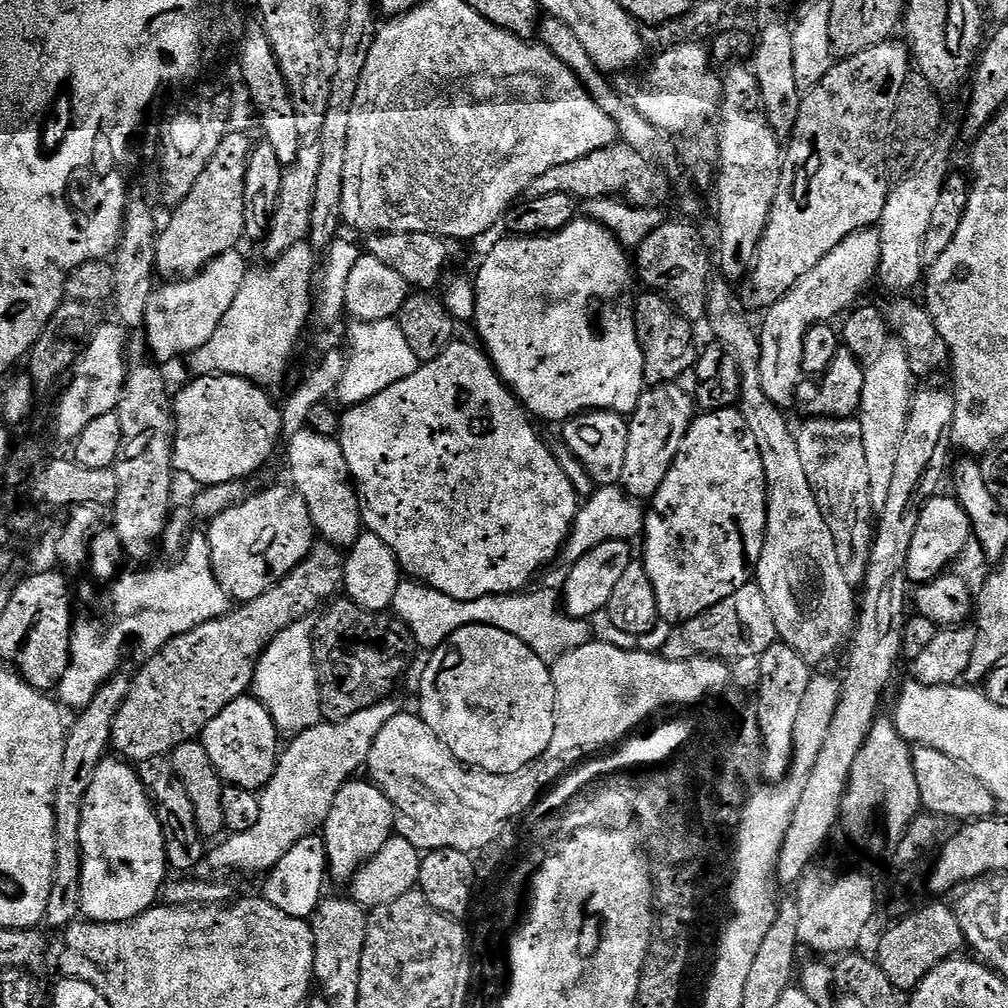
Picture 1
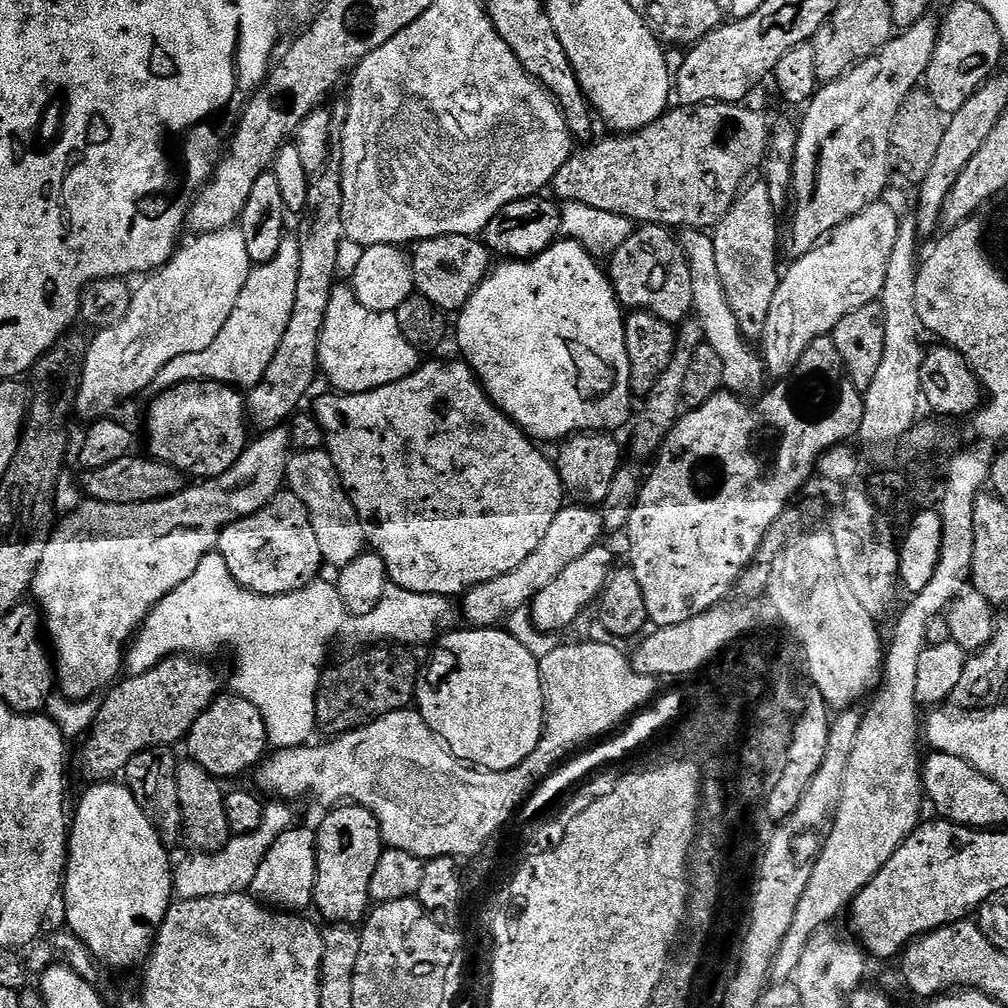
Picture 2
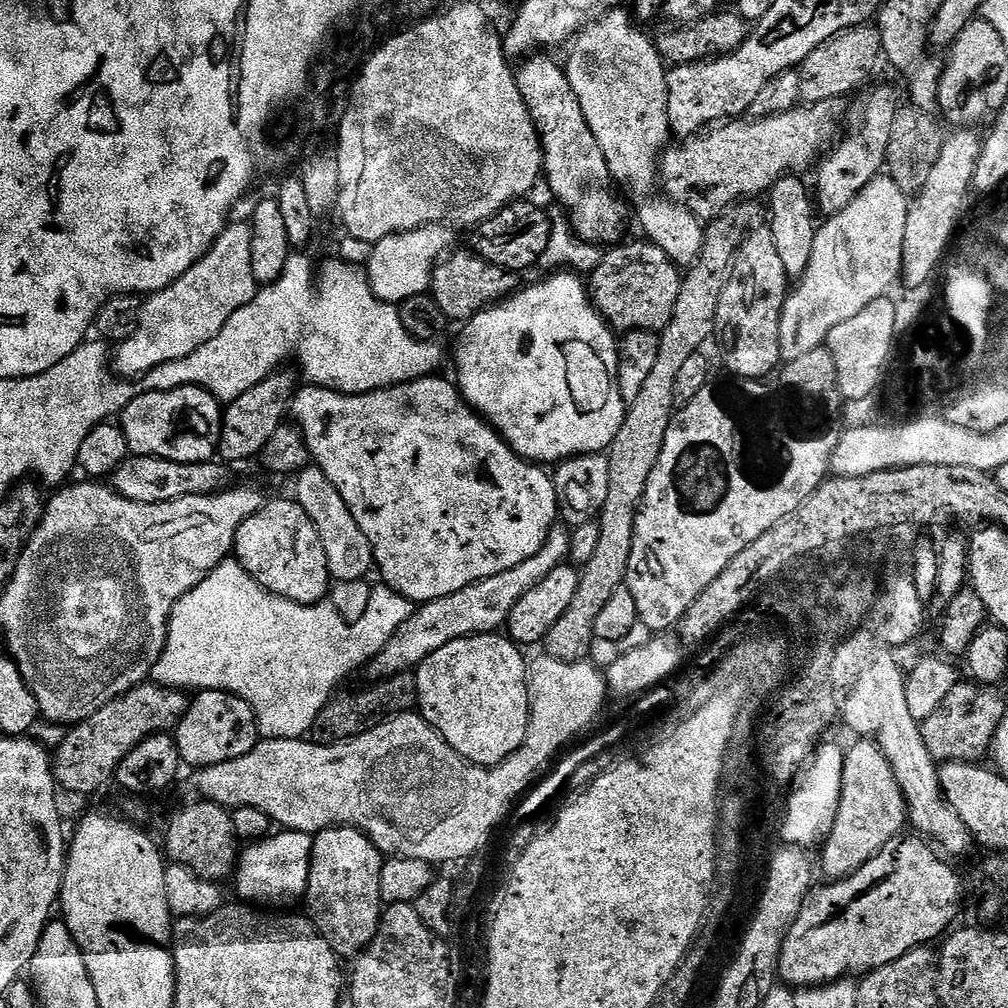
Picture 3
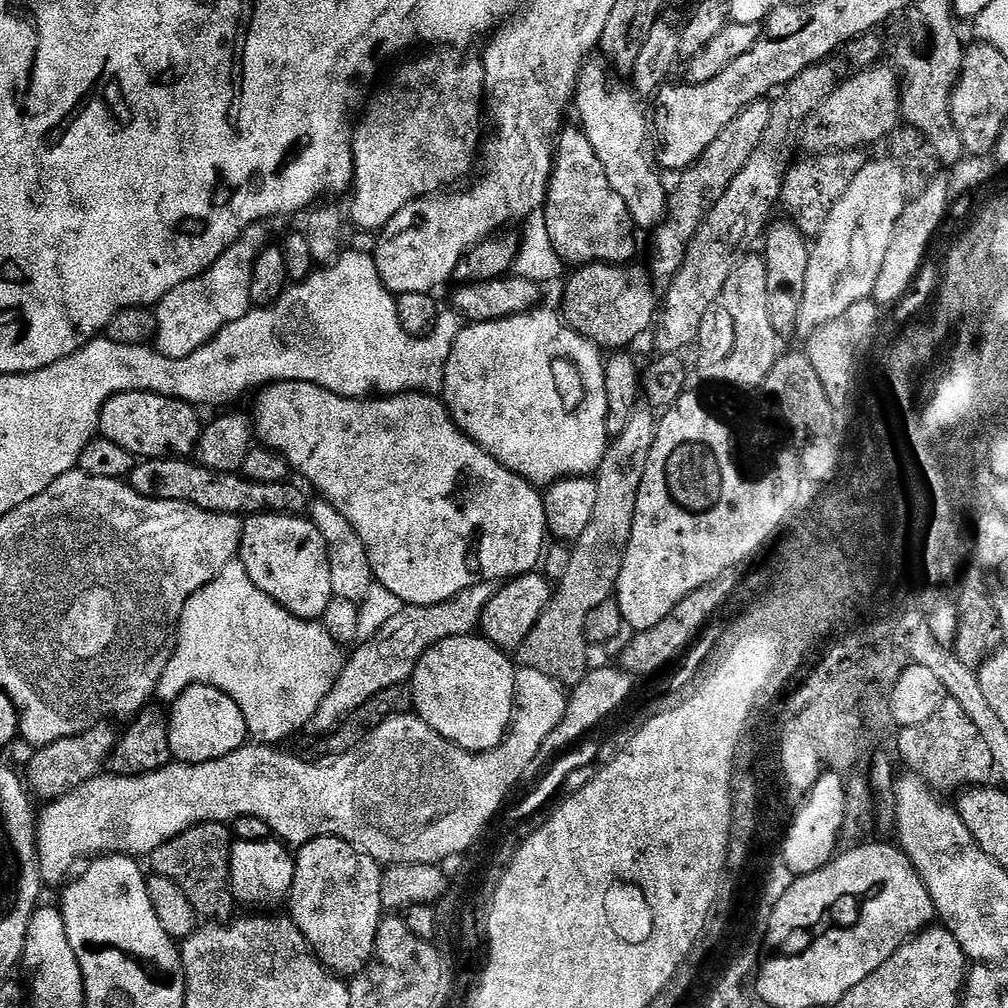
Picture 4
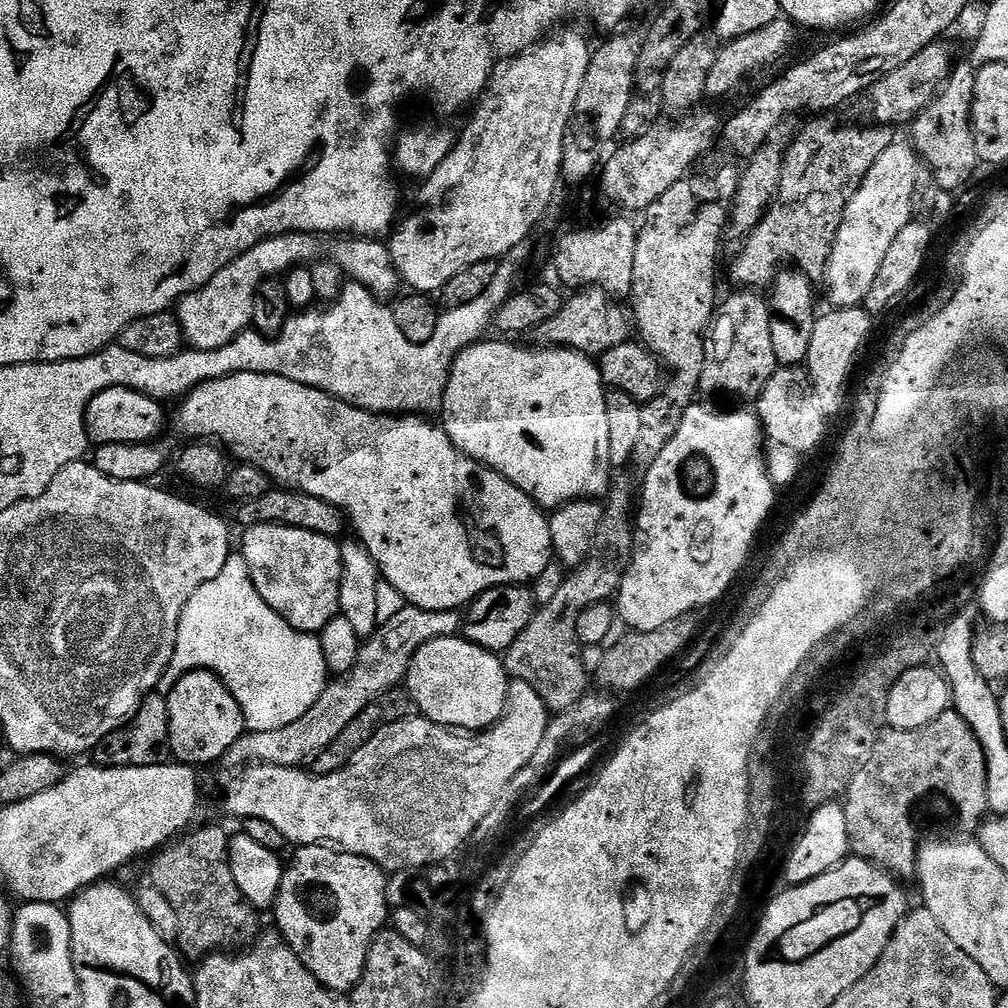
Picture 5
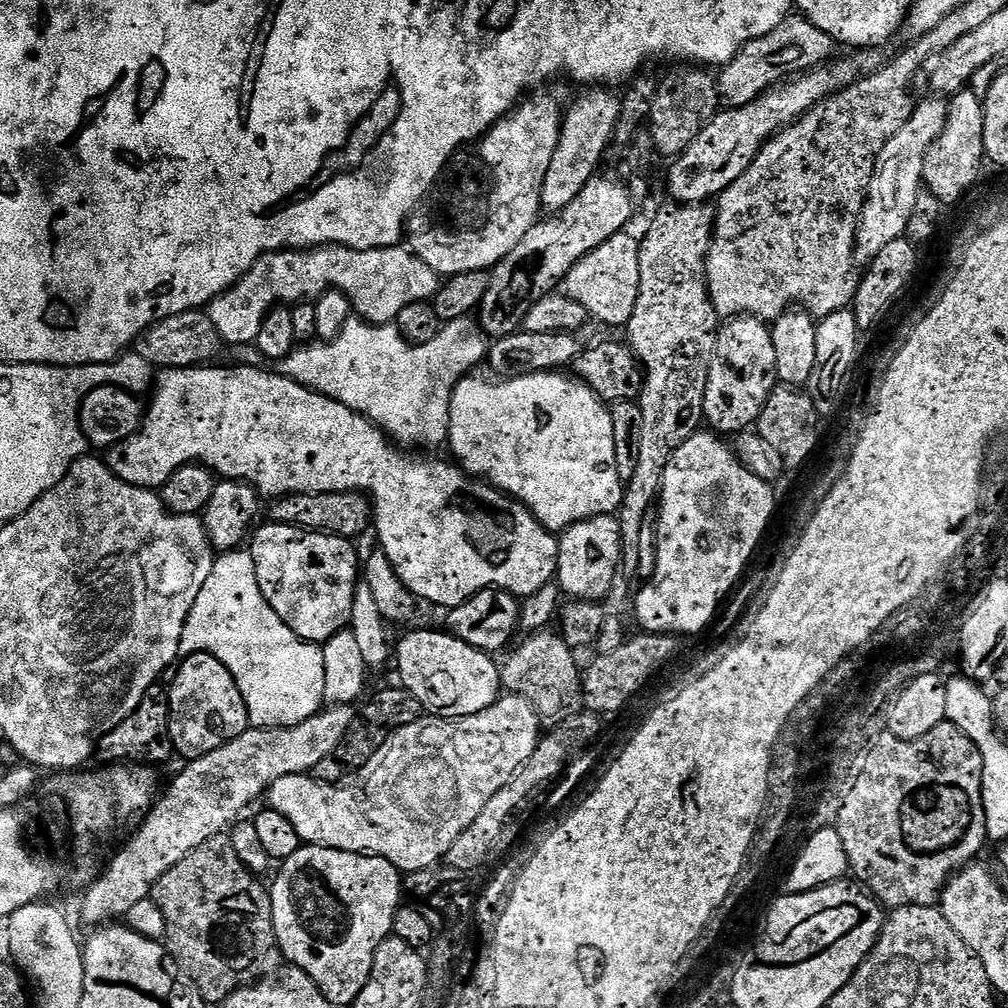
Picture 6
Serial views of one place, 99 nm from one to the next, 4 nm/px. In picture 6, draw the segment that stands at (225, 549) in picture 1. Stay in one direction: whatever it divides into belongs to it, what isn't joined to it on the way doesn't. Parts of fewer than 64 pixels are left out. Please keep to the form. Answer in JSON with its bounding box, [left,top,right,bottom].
[251,522,362,646]

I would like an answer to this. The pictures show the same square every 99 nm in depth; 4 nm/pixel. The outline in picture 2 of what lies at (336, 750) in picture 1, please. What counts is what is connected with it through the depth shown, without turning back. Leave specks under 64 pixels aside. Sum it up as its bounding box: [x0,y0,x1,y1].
[172,802,293,900]

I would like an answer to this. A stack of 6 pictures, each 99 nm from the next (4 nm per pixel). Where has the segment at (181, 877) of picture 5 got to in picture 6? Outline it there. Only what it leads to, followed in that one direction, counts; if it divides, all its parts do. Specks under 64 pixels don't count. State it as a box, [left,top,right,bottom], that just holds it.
[150,834,282,1006]

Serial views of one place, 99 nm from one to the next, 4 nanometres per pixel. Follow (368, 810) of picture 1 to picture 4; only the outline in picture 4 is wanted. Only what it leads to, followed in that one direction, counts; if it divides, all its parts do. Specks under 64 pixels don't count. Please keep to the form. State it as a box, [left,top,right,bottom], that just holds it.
[290,836,386,978]

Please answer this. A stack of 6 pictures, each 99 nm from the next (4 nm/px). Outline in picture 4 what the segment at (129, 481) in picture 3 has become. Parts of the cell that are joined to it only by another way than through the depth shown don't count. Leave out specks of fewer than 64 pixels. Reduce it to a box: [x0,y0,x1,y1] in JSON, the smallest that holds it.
[130,458,310,517]

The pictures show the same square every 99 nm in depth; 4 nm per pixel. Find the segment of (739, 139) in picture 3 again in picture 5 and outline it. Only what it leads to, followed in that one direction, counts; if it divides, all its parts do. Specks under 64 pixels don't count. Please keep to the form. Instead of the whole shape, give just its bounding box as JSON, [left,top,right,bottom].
[866,38,958,125]

